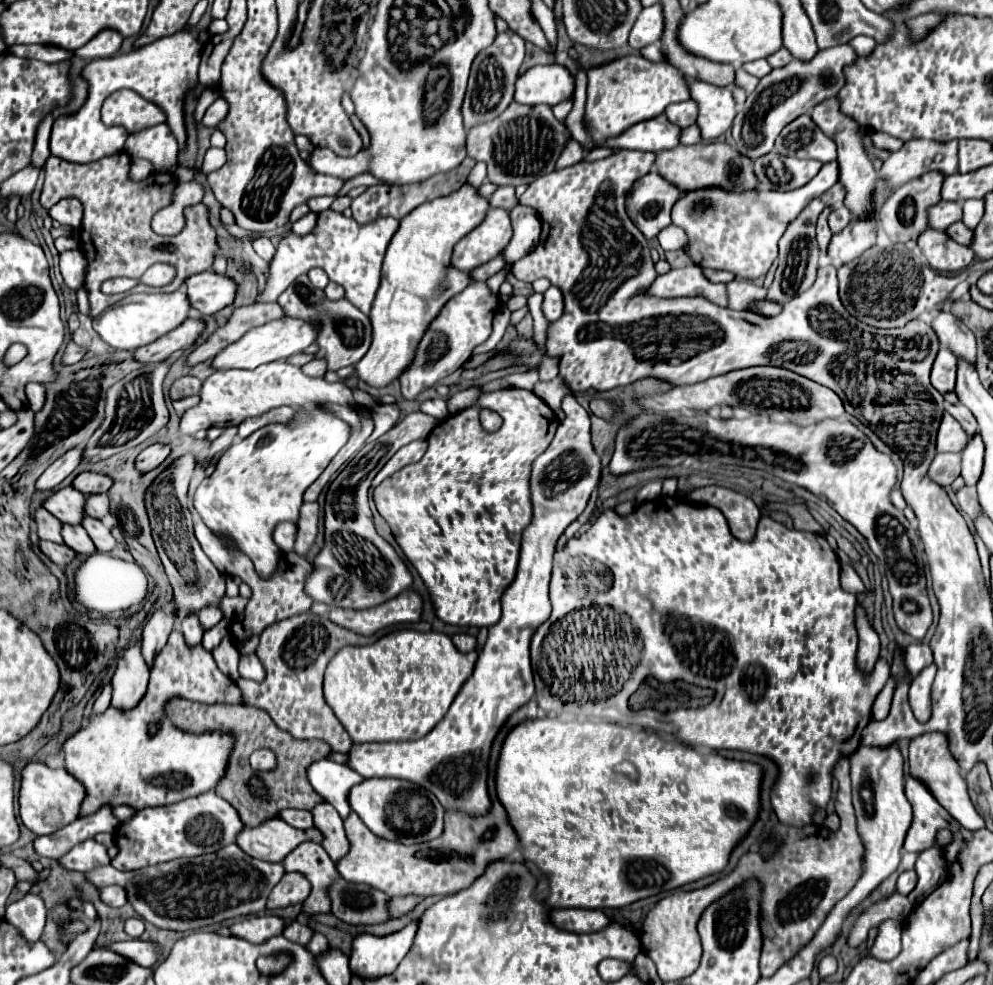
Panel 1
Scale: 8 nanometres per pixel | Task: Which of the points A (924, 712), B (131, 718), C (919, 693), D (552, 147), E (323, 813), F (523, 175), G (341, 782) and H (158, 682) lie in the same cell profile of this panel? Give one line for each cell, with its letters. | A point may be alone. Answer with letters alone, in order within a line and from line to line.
A C
B H
D F
E
G

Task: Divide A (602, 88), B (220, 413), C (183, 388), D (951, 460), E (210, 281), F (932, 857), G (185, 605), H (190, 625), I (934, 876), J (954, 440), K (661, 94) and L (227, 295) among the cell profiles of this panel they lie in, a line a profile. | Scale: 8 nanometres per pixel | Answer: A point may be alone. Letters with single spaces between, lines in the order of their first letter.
A K
B
C
D
E L
F I
G
H
J

